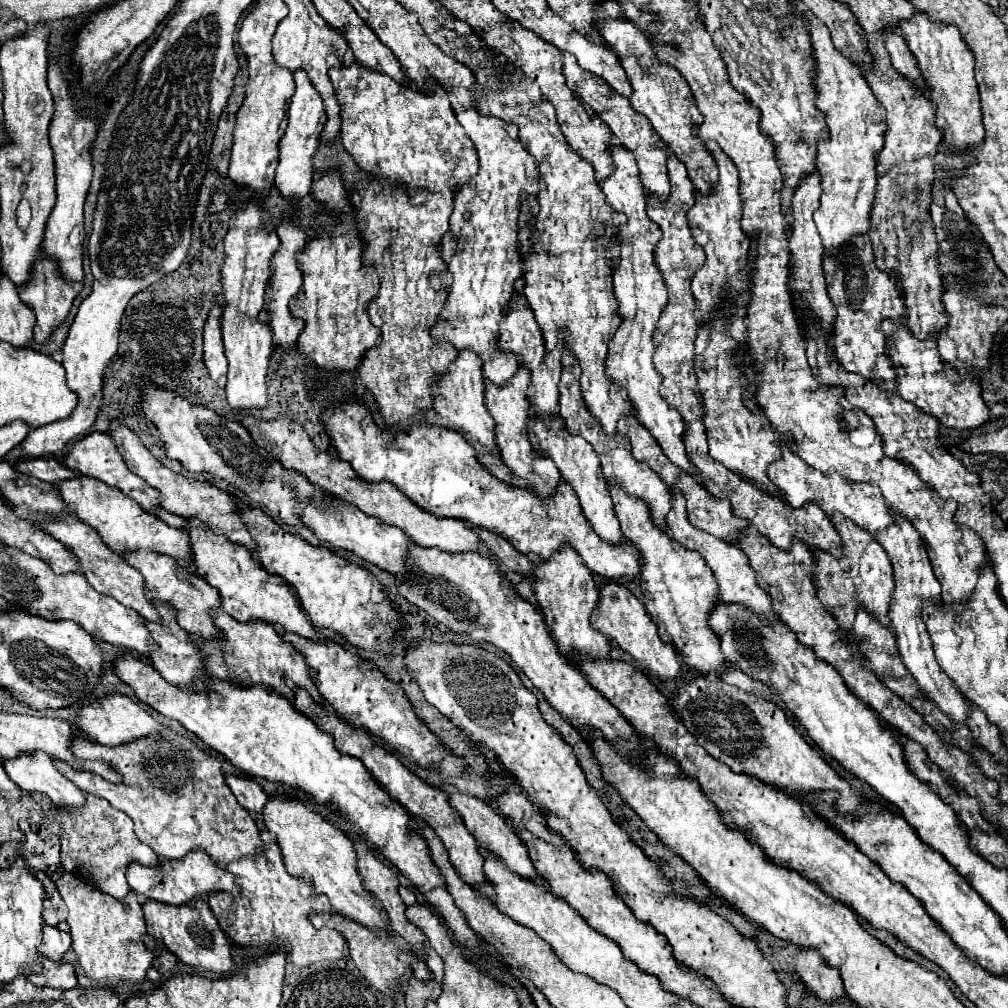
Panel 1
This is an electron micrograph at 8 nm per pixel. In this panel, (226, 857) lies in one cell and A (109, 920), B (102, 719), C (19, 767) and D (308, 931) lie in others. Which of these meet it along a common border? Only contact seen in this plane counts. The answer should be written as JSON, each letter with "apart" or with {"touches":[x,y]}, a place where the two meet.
{"A":"apart","B":{"touches":[124,743]},"C":{"touches":[67,777]},"D":{"touches":[252,855]}}

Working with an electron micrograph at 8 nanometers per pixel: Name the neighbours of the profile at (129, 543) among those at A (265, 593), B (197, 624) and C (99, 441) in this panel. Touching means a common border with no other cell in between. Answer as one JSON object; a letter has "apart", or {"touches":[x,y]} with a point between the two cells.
{"A":{"touches":[191,549]},"B":{"touches":[161,553]},"C":{"touches":[118,490]}}

